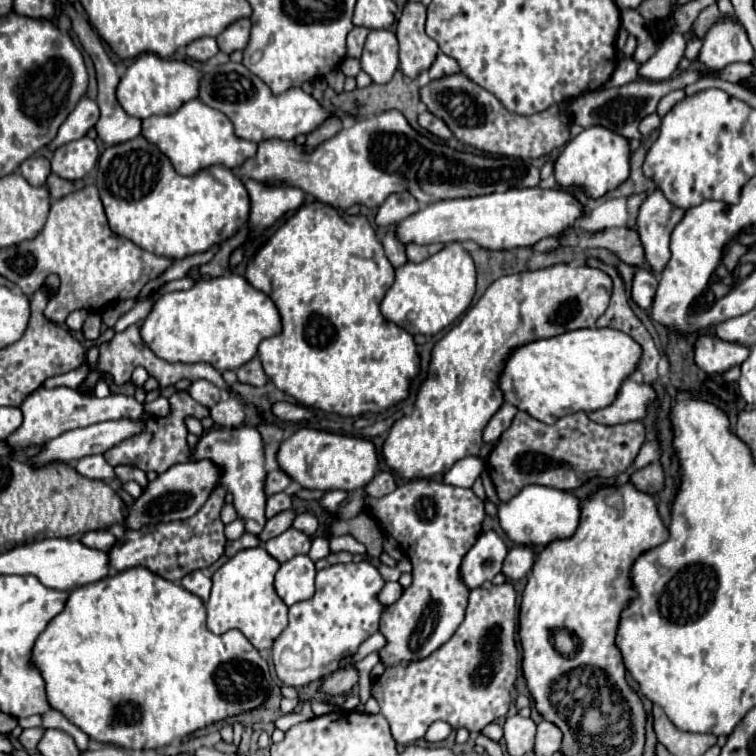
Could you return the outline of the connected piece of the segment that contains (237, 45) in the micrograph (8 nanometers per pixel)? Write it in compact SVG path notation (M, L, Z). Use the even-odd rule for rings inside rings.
M238 19L236 23L228 25L216 39L218 47L224 53L232 53L236 49L244 49L250 37L250 19Z

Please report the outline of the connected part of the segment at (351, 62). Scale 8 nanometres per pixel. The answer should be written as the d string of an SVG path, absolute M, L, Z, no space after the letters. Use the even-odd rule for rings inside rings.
M348 57L348 59L344 59L344 61L342 61L340 71L342 71L346 77L356 77L356 75L360 73L360 61L358 61L358 59Z

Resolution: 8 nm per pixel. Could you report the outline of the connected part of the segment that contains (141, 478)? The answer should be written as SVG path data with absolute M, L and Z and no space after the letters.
M118 465L116 467L116 476L122 483L128 481L138 481L138 484L143 488L147 487L149 481L147 479L146 473L140 471L138 467L126 467L126 465Z

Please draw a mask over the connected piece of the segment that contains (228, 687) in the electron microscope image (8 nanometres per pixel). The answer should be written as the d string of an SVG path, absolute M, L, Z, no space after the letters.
M132 567L132 569L120 571L120 573L108 575L106 579L100 579L96 583L74 589L68 595L64 611L58 617L54 617L50 621L50 625L42 631L42 635L36 639L34 649L32 649L32 665L40 671L44 683L46 683L48 703L56 711L60 711L70 723L80 727L90 739L94 739L98 743L108 743L108 745L112 743L112 745L132 749L132 751L164 747L164 745L172 743L176 737L184 737L196 729L210 725L210 723L216 723L230 715L238 715L242 711L254 709L264 701L268 689L272 687L272 675L268 671L268 663L262 659L262 655L252 647L252 643L238 629L226 631L222 635L214 635L212 631L208 631L204 603L196 595L186 591L182 585L162 579L160 575L152 573L146 567Z

